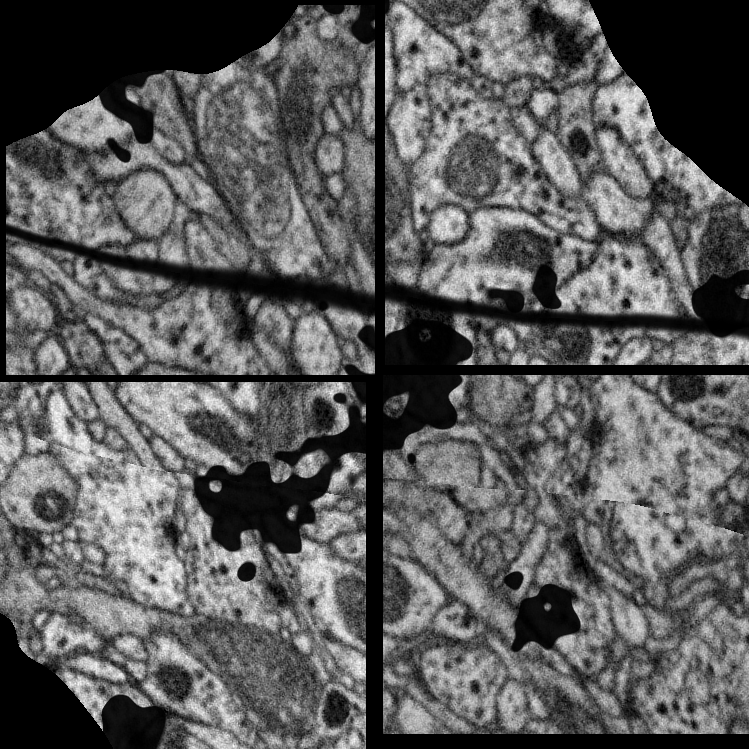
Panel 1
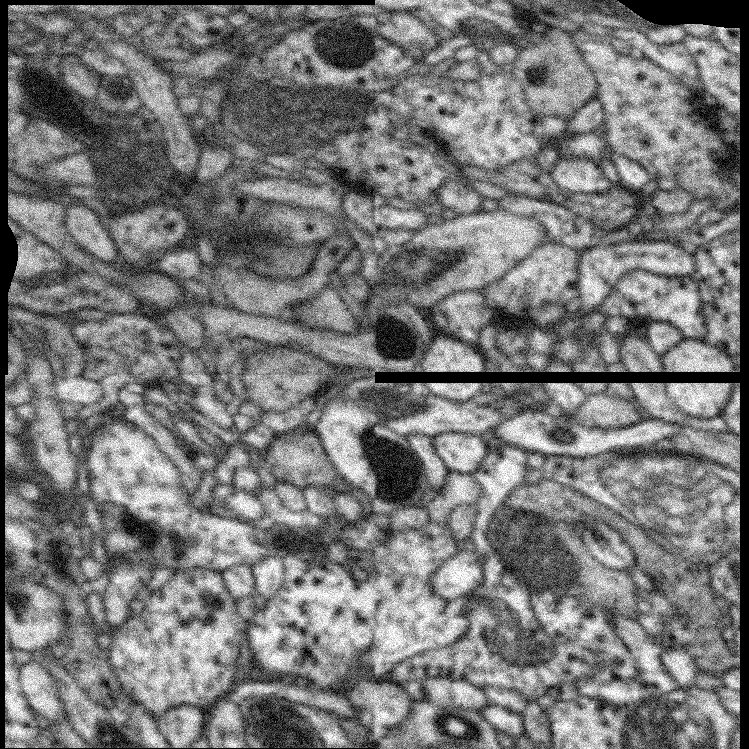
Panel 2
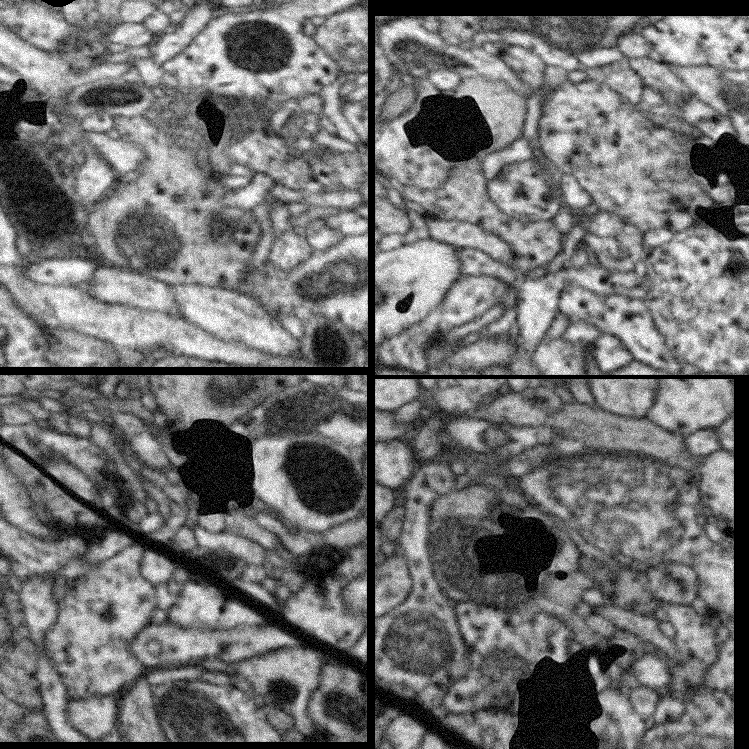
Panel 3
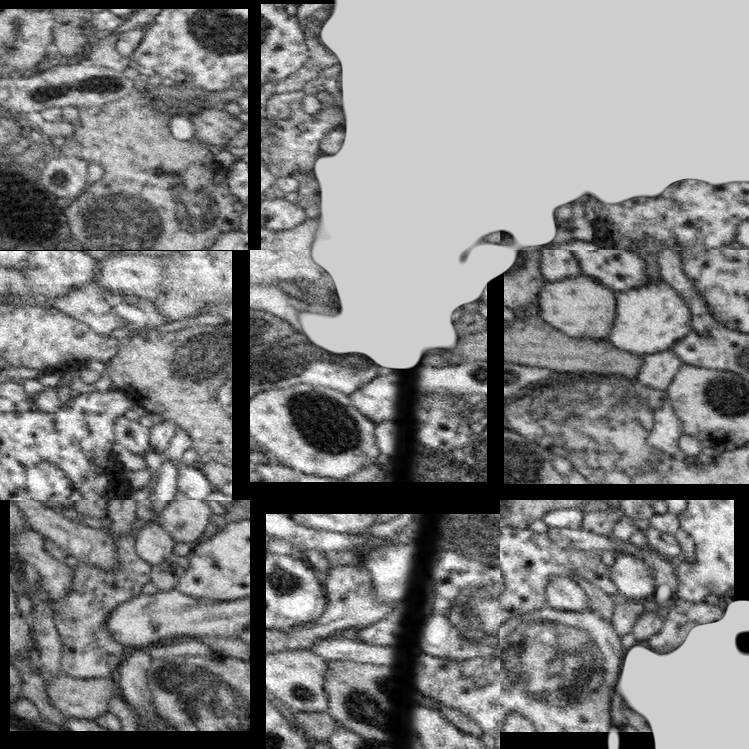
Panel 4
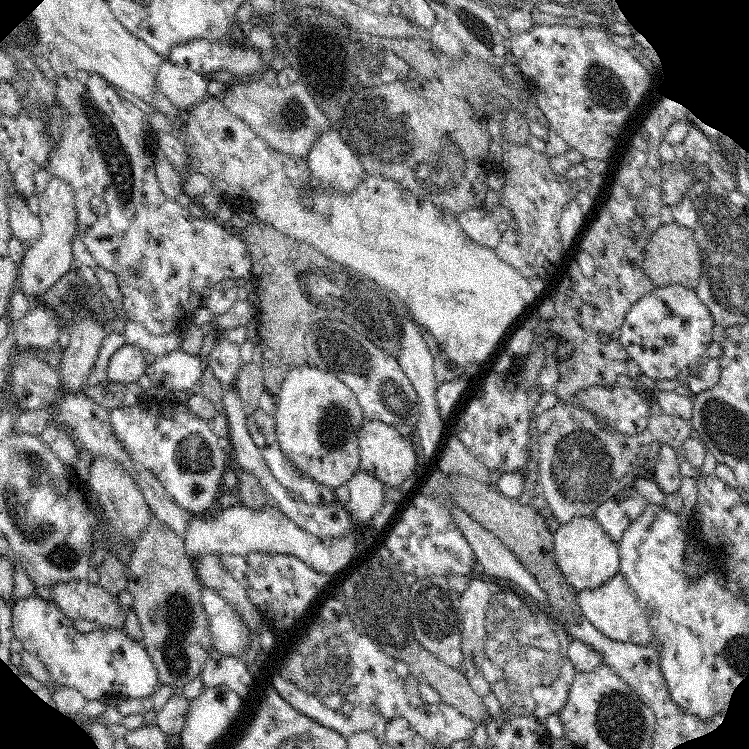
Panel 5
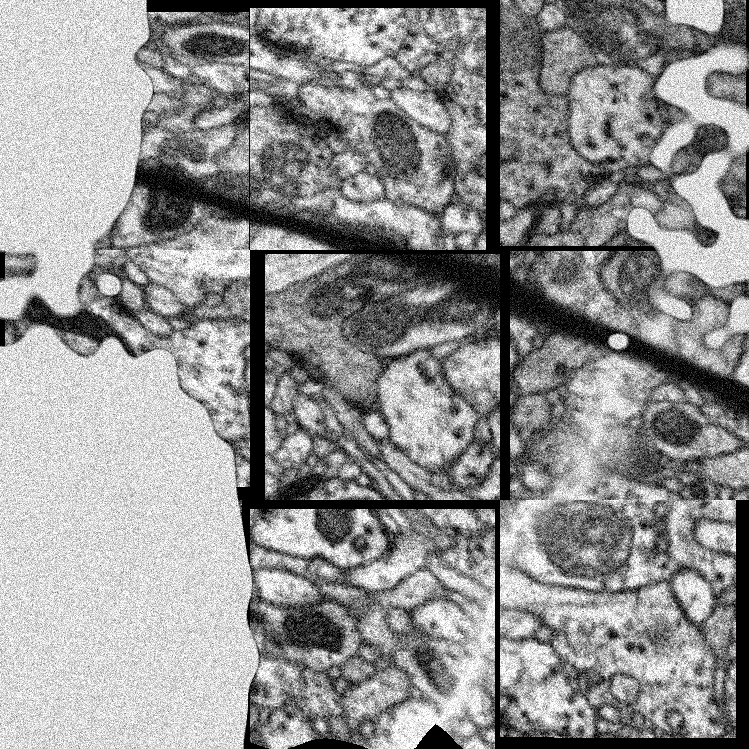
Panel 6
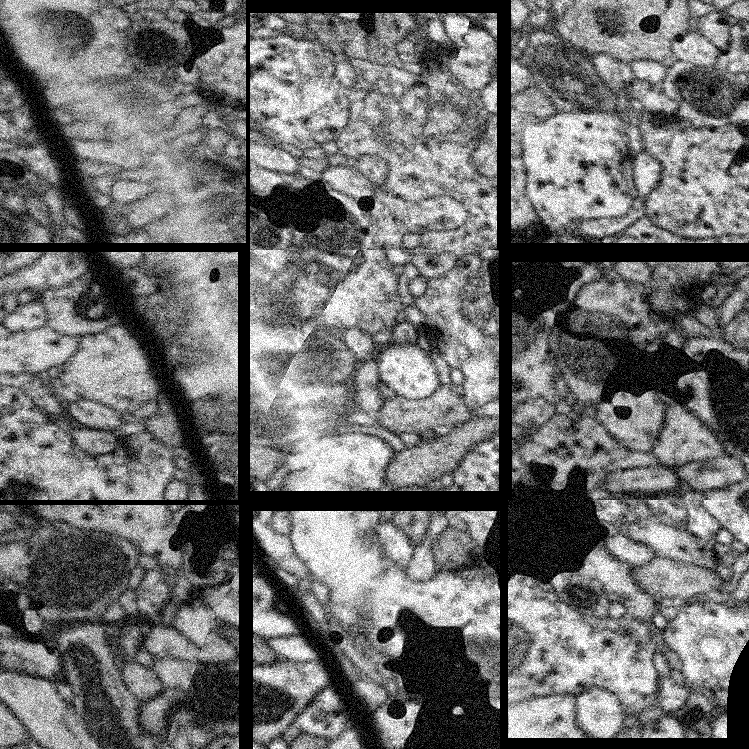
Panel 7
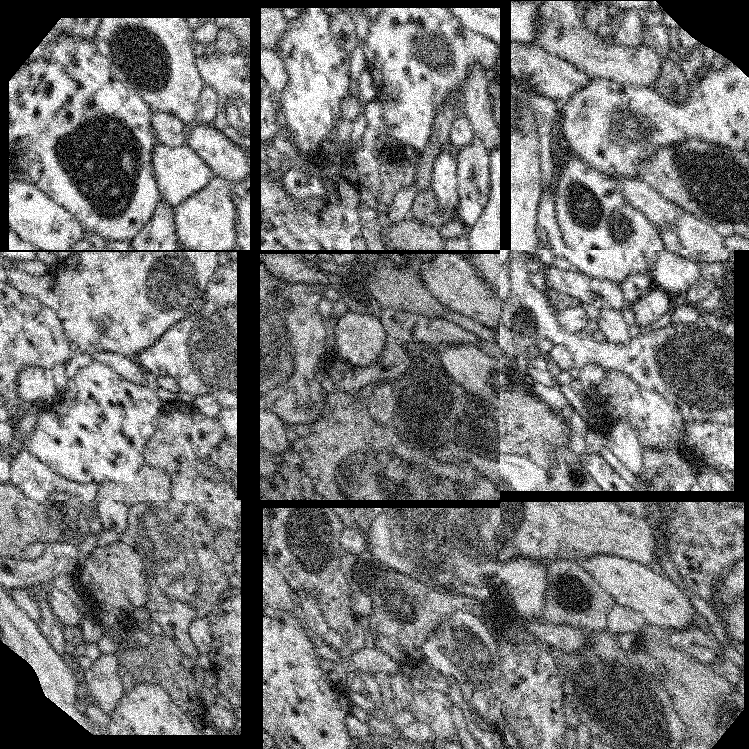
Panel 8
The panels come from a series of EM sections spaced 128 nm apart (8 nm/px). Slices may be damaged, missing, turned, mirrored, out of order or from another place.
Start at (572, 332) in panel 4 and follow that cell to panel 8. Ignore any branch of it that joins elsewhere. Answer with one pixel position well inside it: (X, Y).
(206, 222)

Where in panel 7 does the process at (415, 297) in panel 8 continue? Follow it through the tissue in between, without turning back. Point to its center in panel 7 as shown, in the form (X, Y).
(446, 407)

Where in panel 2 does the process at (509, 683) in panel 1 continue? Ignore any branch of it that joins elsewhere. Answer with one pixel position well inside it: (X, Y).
(86, 227)

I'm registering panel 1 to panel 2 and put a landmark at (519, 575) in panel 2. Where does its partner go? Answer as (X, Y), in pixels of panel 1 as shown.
(414, 190)

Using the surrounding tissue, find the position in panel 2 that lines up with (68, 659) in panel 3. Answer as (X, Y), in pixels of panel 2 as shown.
(147, 667)

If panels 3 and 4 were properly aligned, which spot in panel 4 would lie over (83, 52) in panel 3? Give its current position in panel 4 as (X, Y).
(47, 44)

